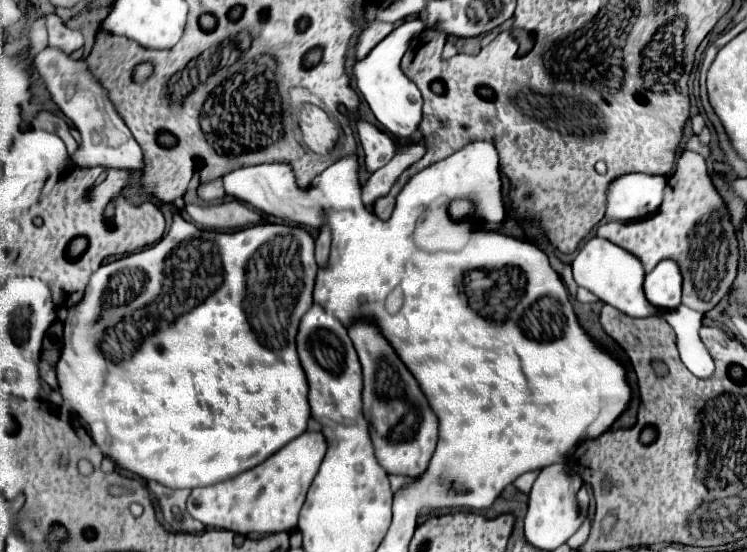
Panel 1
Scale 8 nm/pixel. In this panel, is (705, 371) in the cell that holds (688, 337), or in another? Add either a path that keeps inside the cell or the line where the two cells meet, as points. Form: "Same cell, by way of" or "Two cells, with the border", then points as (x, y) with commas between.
Same cell, by way of (695, 354)

